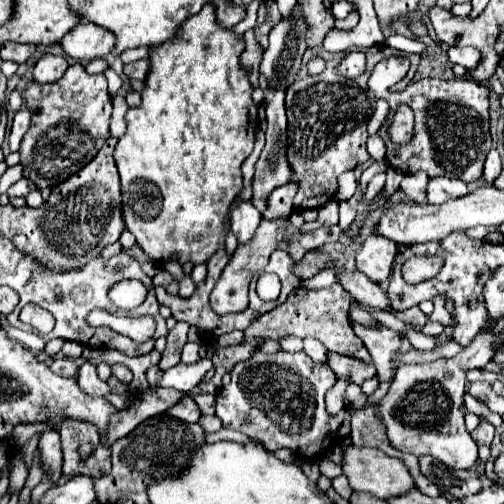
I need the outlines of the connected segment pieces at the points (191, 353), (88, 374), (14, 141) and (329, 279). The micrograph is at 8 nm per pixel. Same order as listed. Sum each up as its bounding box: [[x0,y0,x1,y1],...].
[[183,343,199,363],[79,363,111,395],[9,105,31,151],[300,269,338,290]]

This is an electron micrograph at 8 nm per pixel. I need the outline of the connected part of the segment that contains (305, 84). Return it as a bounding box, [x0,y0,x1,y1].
[287,45,405,211]

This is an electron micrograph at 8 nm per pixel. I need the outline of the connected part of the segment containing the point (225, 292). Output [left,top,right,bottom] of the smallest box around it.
[209,219,287,315]

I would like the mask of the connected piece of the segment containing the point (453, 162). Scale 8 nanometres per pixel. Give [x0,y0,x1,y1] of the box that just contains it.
[387,77,491,183]

